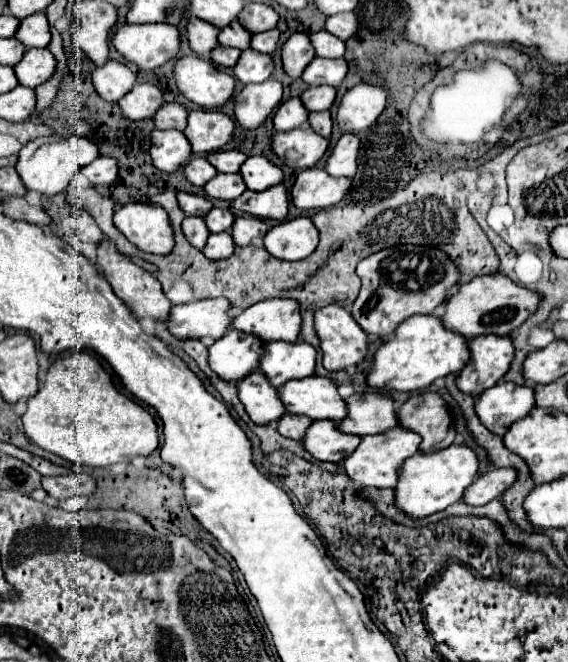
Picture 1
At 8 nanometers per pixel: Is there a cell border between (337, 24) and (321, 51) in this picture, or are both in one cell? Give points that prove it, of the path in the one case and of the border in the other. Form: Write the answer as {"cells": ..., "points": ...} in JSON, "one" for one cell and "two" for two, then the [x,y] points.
{"cells":"two","points":[[323,30],[329,31],[329,34],[336,35],[337,38],[343,39],[346,42]]}

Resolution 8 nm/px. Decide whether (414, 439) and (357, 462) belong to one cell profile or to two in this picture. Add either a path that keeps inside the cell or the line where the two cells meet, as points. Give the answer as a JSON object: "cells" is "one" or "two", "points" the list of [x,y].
{"cells":"one","points":[[358,458]]}

